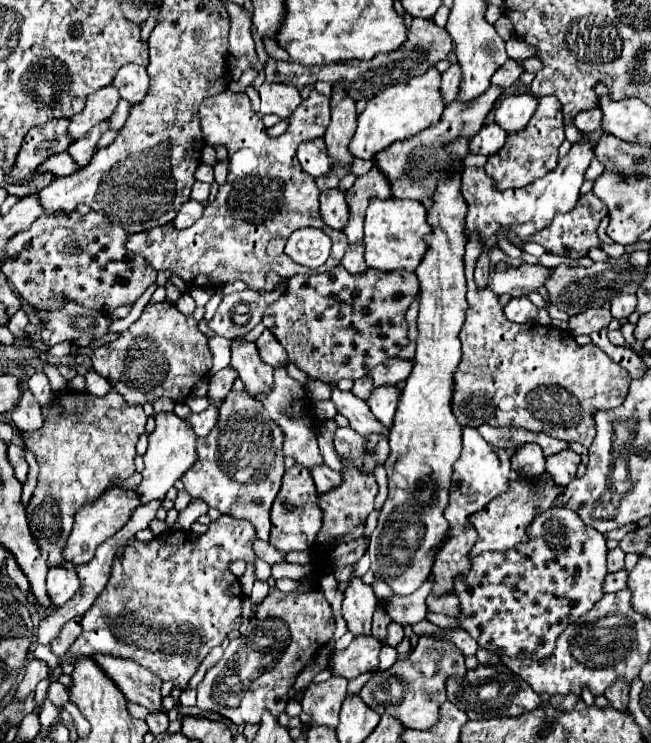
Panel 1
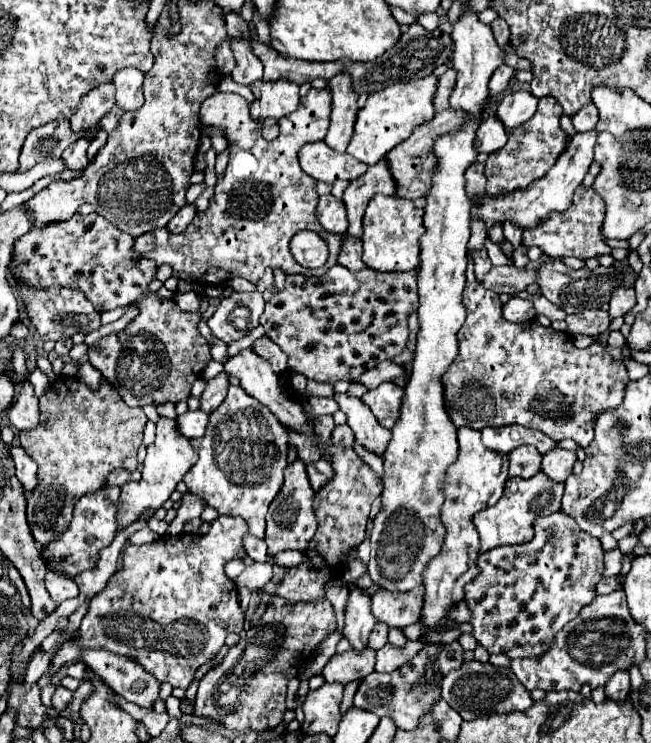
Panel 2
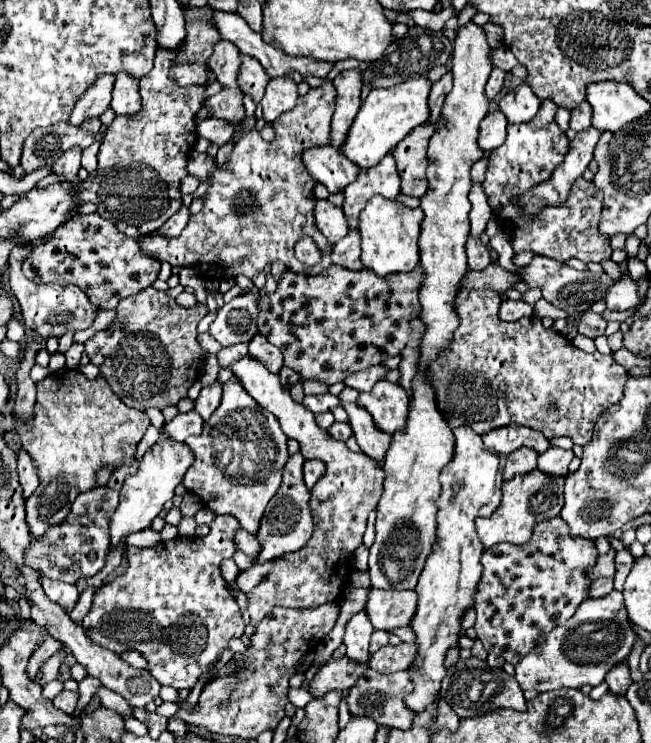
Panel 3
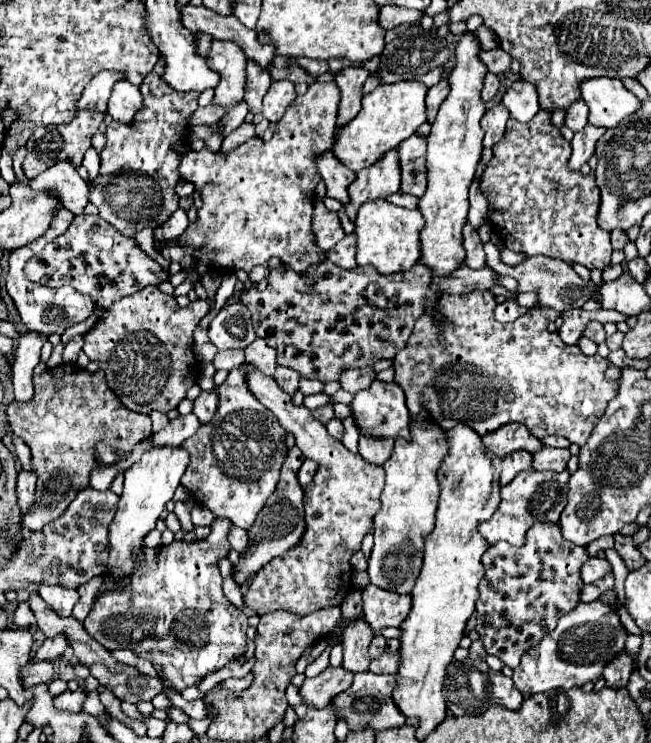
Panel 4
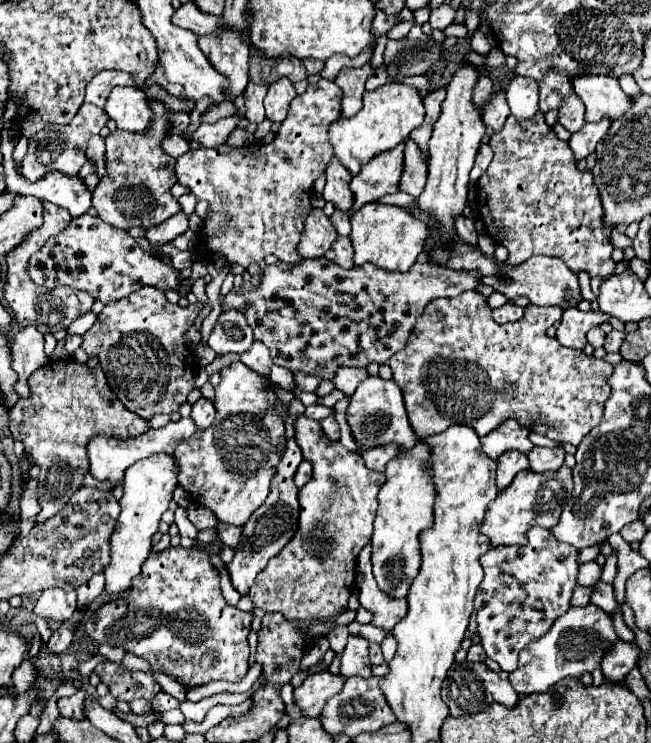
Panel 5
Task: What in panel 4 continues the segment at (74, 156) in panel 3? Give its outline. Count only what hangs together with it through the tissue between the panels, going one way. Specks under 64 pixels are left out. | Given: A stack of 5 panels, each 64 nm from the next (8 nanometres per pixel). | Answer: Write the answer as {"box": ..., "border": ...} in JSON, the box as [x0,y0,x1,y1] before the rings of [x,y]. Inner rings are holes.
{"box":[28,162,88,214],"border":[[[56,162],[50,170],[28,182],[32,190],[52,190],[64,208],[72,214],[82,214],[88,204],[88,182],[82,180],[72,162]]]}

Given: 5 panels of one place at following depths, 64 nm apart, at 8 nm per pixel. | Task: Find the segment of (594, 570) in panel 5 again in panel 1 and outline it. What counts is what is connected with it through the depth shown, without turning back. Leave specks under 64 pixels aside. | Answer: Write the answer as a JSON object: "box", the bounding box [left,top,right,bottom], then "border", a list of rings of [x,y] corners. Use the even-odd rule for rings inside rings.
{"box":[608,548,624,572],"border":[[[620,548],[610,550],[608,552],[608,570],[616,572],[616,570],[622,570],[622,568],[624,568],[624,552]]]}

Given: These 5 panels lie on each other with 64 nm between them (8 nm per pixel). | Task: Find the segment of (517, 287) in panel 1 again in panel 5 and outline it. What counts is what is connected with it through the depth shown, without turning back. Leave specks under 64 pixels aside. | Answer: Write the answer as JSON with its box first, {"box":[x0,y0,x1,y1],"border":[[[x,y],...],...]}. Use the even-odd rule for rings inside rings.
{"box":[222,256,482,380],"border":[[[322,256],[314,260],[304,260],[298,266],[288,266],[284,262],[266,266],[262,272],[262,282],[258,286],[244,284],[240,288],[234,288],[224,298],[222,310],[238,308],[246,314],[246,320],[254,330],[254,340],[260,340],[270,348],[276,366],[284,366],[292,372],[318,376],[322,380],[334,380],[334,374],[340,366],[356,368],[368,366],[370,362],[386,364],[398,350],[402,350],[402,346],[406,346],[406,338],[410,336],[416,318],[422,314],[430,300],[440,296],[454,298],[466,290],[474,290],[482,284],[480,280],[480,274],[462,274],[460,270],[446,270],[426,260],[418,260],[408,272],[386,272],[374,264],[362,264],[344,270]]]}

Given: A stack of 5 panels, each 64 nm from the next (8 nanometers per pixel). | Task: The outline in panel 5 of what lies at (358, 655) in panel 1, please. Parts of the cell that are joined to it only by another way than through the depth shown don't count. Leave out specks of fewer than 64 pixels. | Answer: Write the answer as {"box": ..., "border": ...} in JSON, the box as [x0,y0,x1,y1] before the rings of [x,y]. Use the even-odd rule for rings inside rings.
{"box":[294,670,346,716],"border":[[[324,670],[316,676],[308,676],[294,690],[294,702],[302,708],[302,714],[318,716],[326,700],[338,694],[338,690],[342,690],[344,684],[346,684],[346,678],[342,678],[342,674],[332,674],[330,670]]]}

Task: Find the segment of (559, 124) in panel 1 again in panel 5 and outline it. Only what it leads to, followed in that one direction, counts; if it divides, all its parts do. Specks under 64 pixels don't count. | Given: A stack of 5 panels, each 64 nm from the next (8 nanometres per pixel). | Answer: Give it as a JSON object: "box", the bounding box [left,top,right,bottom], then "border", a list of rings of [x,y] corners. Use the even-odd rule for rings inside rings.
{"box":[476,112,614,278],"border":[[[538,112],[534,118],[528,120],[516,120],[514,116],[508,116],[504,128],[492,136],[490,148],[494,150],[494,158],[476,184],[478,202],[482,208],[482,218],[492,218],[482,220],[486,224],[488,234],[494,238],[496,244],[506,246],[510,252],[508,264],[514,266],[534,254],[546,254],[564,260],[564,264],[572,272],[586,270],[590,276],[600,278],[608,278],[610,274],[614,274],[614,262],[610,258],[612,228],[604,226],[602,222],[602,204],[592,172],[580,172],[576,168],[574,154],[568,142],[562,142],[556,136],[556,132],[546,124],[544,114]]]}

